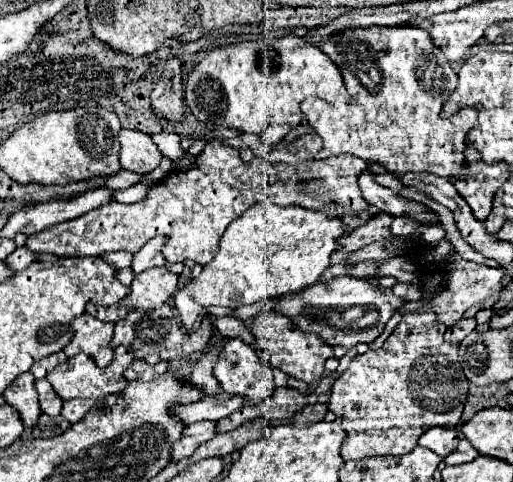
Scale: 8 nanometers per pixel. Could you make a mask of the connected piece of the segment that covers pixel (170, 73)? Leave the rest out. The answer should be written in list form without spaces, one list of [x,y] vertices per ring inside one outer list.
[[[169,59],[165,65],[165,75],[151,93],[153,113],[169,123],[183,123],[185,115],[185,85],[181,79],[181,61]]]

